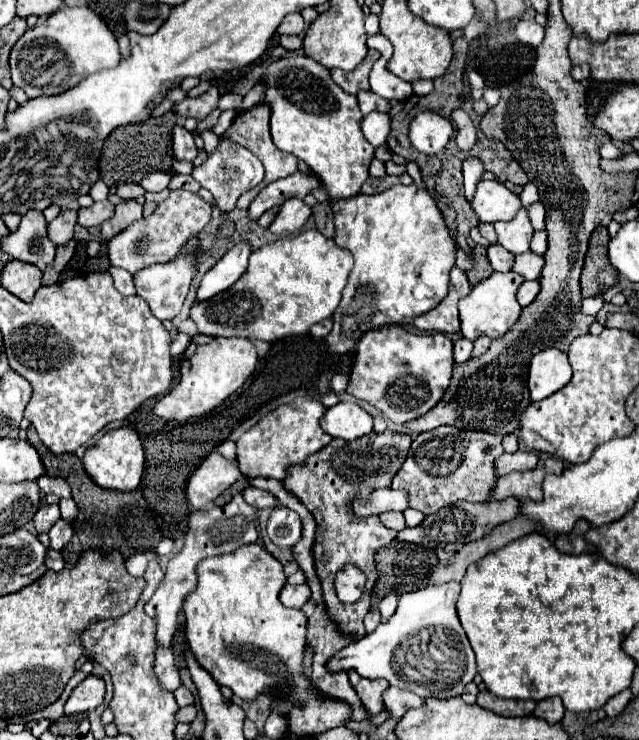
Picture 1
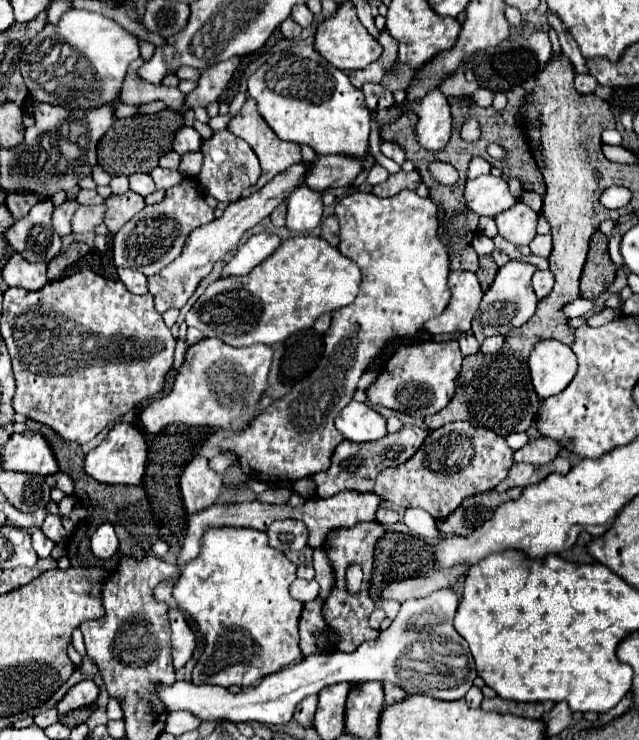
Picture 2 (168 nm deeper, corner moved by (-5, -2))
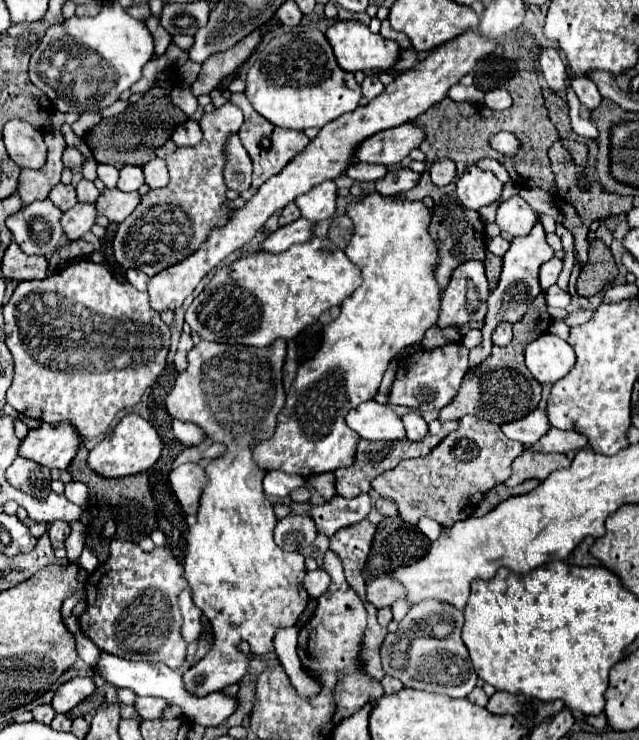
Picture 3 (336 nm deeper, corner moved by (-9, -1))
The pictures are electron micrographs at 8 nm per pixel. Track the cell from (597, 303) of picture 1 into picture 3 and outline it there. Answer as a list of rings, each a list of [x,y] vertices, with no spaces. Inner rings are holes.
[[[553,285],[549,291],[545,291],[545,299],[549,307],[569,307],[571,305],[571,293],[563,291],[559,285]]]

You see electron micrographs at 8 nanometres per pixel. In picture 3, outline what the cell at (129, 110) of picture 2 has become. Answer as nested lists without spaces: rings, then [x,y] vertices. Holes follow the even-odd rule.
[[[99,111],[79,115],[79,119],[73,123],[73,131],[75,131],[75,135],[77,135],[77,137],[83,137],[89,129],[93,129],[97,123],[101,123],[101,119],[103,119],[103,117],[99,115]]]

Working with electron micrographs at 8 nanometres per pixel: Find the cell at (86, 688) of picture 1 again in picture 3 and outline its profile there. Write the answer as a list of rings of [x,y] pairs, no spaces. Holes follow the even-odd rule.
[[[75,677],[57,689],[51,705],[57,713],[67,713],[75,705],[79,705],[85,697],[89,697],[93,691],[95,683],[91,677]]]

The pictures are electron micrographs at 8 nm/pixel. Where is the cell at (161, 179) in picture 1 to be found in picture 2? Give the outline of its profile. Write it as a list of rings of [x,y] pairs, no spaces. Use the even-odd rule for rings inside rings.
[[[131,174],[129,176],[129,188],[141,196],[147,196],[151,192],[155,192],[155,184],[151,180],[149,174]]]

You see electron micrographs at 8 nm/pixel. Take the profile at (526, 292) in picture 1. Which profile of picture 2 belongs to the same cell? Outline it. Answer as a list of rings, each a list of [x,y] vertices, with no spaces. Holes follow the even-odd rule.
[[[537,270],[533,274],[533,288],[537,298],[545,298],[553,288],[553,274],[551,270]]]

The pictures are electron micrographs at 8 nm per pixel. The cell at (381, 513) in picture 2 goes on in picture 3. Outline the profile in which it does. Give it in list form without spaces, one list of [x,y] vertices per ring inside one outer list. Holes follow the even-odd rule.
[[[379,499],[379,501],[375,503],[375,507],[377,507],[377,511],[379,511],[381,515],[385,515],[385,517],[395,517],[395,515],[397,515],[397,507],[395,507],[395,503],[389,501],[389,499]]]

